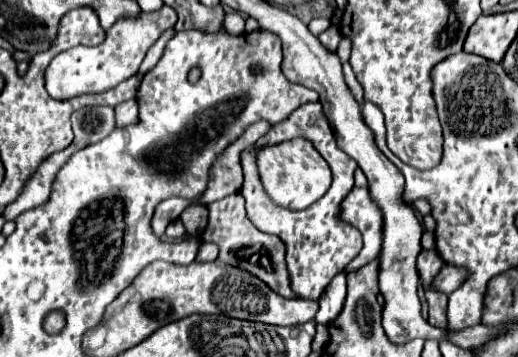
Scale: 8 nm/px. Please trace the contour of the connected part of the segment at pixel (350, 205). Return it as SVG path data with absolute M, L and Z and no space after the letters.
M354 188L342 202L340 216L350 226L358 228L364 236L364 248L360 254L352 260L352 264L346 268L348 272L360 268L362 264L368 264L378 258L380 244L382 244L382 214L372 202L368 188Z

